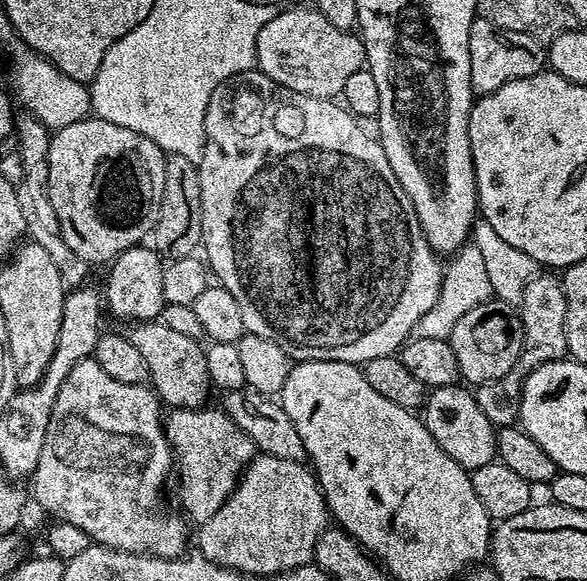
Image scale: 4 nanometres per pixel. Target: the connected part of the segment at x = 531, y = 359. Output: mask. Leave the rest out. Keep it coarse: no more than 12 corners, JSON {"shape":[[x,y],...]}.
{"shape":[[562,278],[529,281],[519,302],[525,342],[515,367],[475,389],[494,427],[521,411],[525,377],[569,352]]}

